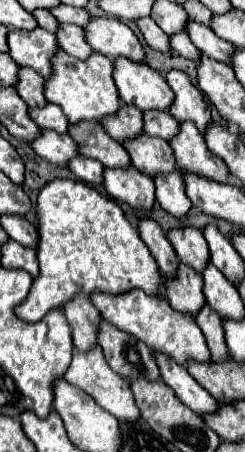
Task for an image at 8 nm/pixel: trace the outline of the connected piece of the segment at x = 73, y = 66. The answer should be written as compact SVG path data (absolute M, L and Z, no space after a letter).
M55 52L51 58L51 76L43 84L43 94L47 102L59 104L63 114L71 124L77 124L79 120L101 120L107 114L115 114L121 106L117 86L113 82L113 62L93 52L87 60L77 60L65 52Z

